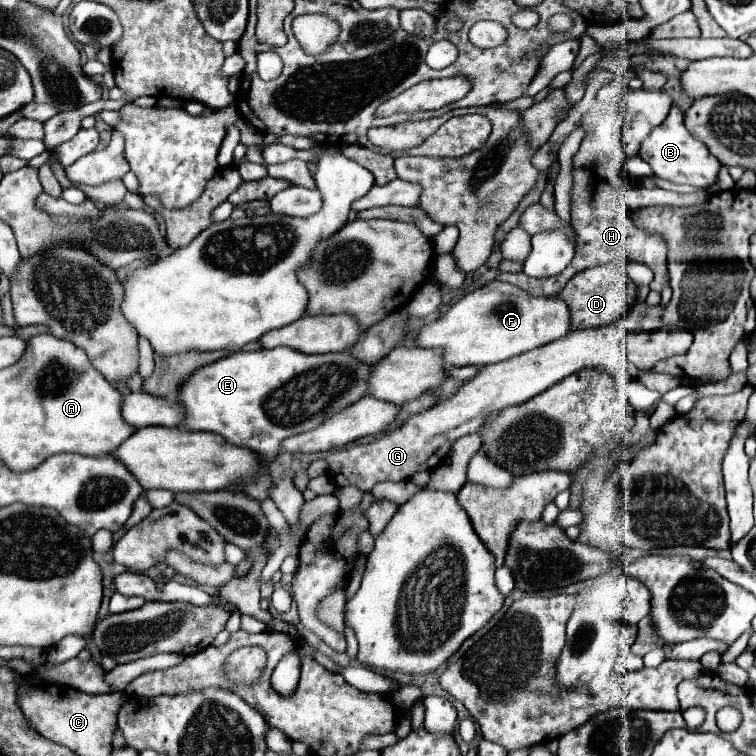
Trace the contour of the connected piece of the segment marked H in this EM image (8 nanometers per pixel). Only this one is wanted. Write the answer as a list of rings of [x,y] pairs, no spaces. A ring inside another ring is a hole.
[[[593,167],[587,169],[573,169],[573,189],[571,189],[571,223],[577,233],[577,245],[575,245],[575,259],[555,277],[545,277],[545,279],[531,279],[525,273],[501,273],[497,279],[503,282],[513,283],[517,287],[523,287],[531,295],[551,295],[555,297],[565,283],[579,271],[595,265],[603,265],[609,261],[641,261],[645,263],[653,273],[655,273],[655,283],[651,283],[651,289],[661,291],[663,279],[667,275],[667,245],[661,235],[657,233],[647,233],[639,229],[633,221],[633,207],[605,207],[605,201],[595,199],[601,191],[605,191],[607,185],[597,177]],[[629,249],[639,249],[639,251],[629,251]]]

